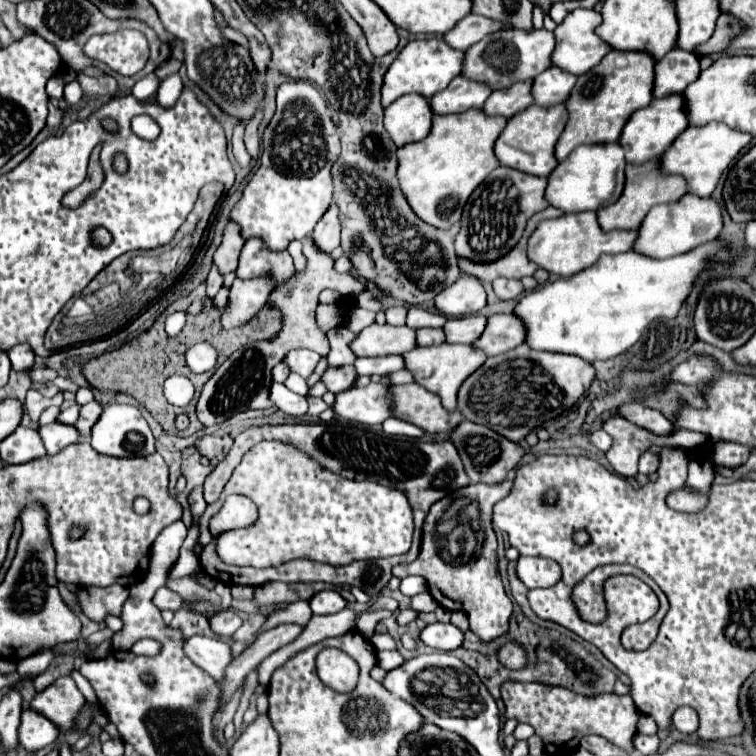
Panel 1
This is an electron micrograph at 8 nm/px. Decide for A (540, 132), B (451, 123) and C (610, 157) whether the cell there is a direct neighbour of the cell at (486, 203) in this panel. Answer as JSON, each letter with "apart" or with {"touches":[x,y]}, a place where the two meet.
{"A":{"touches":[523,171]},"B":{"touches":[473,191]},"C":{"touches":[544,192]}}

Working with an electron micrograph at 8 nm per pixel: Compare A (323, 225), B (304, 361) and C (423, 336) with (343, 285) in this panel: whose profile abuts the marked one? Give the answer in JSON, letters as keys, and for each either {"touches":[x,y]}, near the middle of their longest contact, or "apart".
{"A":{"touches":[317,247]},"B":{"touches":[303,348]},"C":"apart"}

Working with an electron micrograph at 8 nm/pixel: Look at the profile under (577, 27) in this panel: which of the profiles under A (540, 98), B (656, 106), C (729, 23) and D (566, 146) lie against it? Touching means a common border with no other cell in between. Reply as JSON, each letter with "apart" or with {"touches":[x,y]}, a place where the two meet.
{"A":{"touches":[564,70]},"B":"apart","C":"apart","D":{"touches":[595,65]}}

